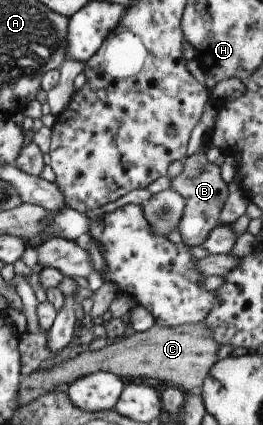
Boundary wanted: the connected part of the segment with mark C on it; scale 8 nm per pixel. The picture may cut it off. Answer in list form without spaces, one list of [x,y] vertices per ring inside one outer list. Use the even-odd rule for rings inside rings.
[[[204,322],[179,326],[159,326],[152,324],[150,329],[134,332],[121,341],[105,345],[102,349],[89,352],[86,350],[75,358],[59,365],[46,363],[27,377],[22,377],[18,386],[18,407],[30,403],[42,394],[46,394],[60,383],[70,385],[75,379],[94,372],[110,372],[123,380],[124,377],[151,377],[176,386],[185,393],[199,391],[208,370],[216,363],[218,344],[213,340],[211,331]]]

